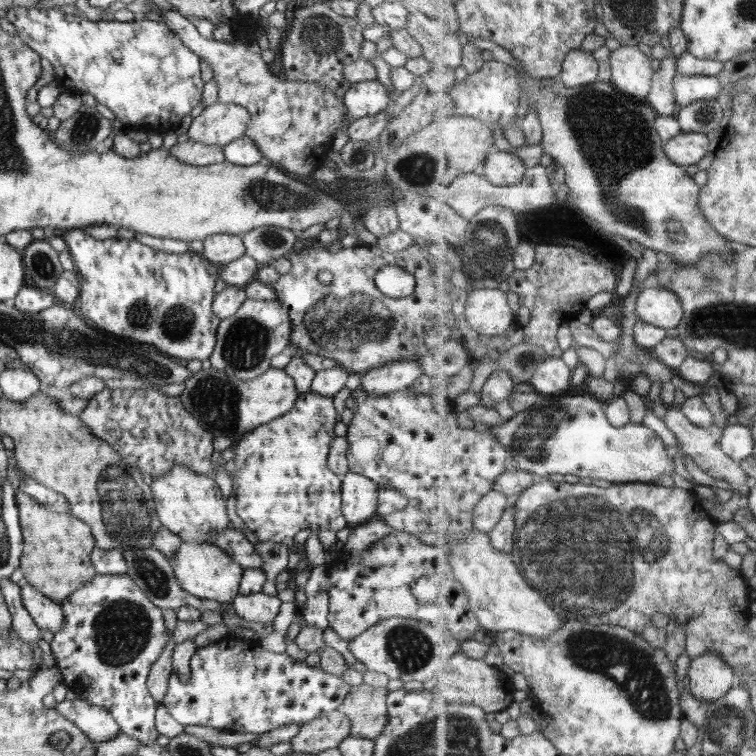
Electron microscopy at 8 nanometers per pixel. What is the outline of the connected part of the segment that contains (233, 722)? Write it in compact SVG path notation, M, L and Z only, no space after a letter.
M229 634L221 640L197 648L190 660L191 677L181 682L176 672L170 675L163 705L185 726L209 726L228 733L262 734L282 725L303 724L336 711L348 695L350 687L341 677L326 673L321 667L311 667L287 653L264 649L258 642L250 642Z

